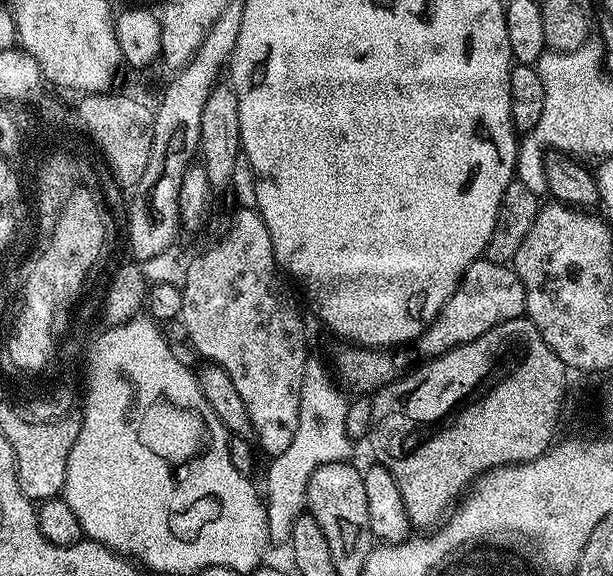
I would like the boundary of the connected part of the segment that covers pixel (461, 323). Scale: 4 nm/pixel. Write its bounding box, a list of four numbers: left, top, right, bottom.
[418,258,526,357]

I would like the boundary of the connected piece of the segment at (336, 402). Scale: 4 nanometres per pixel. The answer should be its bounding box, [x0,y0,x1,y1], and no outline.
[262,358,352,545]

